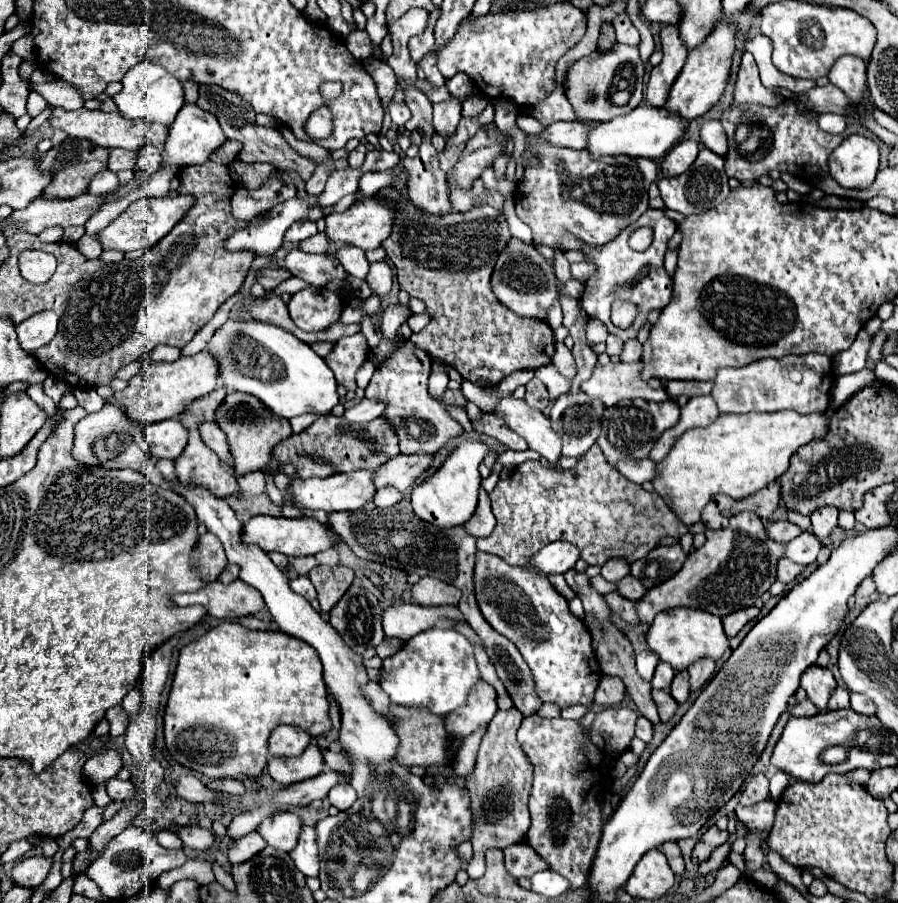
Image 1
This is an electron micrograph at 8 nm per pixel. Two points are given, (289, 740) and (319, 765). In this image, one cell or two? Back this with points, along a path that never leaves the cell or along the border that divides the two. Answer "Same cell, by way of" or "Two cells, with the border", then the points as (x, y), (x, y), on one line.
Two cells, with the border (269, 758), (290, 758), (300, 756), (307, 749), (307, 746), (309, 746), (309, 744), (313, 740)

